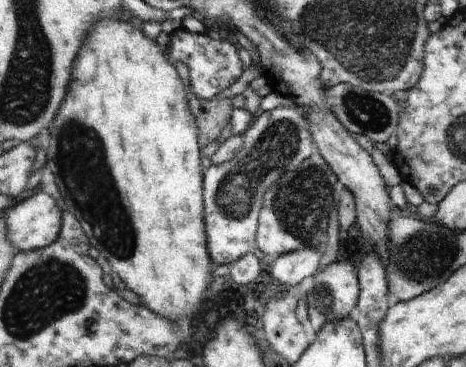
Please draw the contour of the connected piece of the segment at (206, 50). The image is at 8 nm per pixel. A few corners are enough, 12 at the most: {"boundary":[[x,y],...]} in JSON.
{"boundary":[[180,28],[167,60],[190,71],[198,99],[215,96],[243,74],[239,52],[207,33]]}

